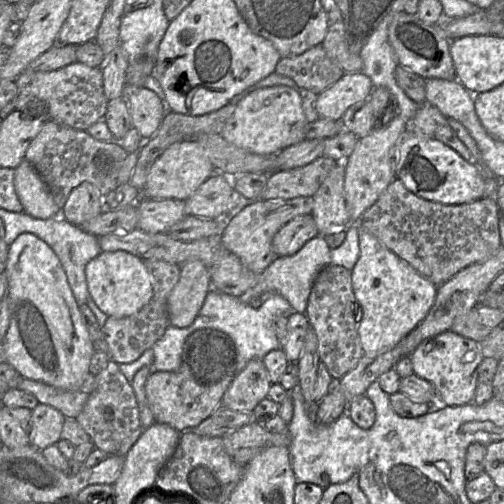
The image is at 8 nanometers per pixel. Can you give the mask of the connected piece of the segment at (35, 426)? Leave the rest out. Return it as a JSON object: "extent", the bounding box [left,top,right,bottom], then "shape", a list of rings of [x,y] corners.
{"extent":[29,404,66,450],"shape":[[[38,404],[29,421],[30,445],[38,450],[57,444],[66,417],[57,409],[46,404]]]}

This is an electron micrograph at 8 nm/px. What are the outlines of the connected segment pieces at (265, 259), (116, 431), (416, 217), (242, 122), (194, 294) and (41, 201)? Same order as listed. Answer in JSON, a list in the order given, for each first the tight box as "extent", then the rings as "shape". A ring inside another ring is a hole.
[{"extent":[221,196,313,276],"shape":[[[313,196],[246,202],[237,209],[235,215],[225,221],[221,236],[222,246],[226,251],[235,254],[244,266],[259,276],[277,258],[272,249],[274,235],[296,216],[312,214],[313,205]]]},{"extent":[75,359,143,457],"shape":[[[112,359],[95,376],[95,389],[89,394],[83,410],[75,419],[91,437],[94,447],[108,455],[124,457],[139,439],[143,428],[134,390],[120,371],[119,365]]]},{"extent":[357,179,502,287],"shape":[[[394,179],[357,222],[420,275],[439,287],[462,269],[493,257],[502,247],[497,200],[445,205],[418,197]]]},{"extent":[221,85,307,154],"shape":[[[277,85],[257,89],[242,98],[221,136],[231,144],[252,153],[277,154],[305,140],[307,124],[299,92],[288,86]]]},{"extent":[168,260,211,328],"shape":[[[199,260],[180,266],[180,278],[168,296],[170,324],[184,328],[193,323],[211,289],[209,268]]]},{"extent":[14,159,61,219],"shape":[[[26,159],[14,169],[14,187],[24,212],[28,215],[38,219],[60,216],[61,209],[54,202],[48,186]]]}]

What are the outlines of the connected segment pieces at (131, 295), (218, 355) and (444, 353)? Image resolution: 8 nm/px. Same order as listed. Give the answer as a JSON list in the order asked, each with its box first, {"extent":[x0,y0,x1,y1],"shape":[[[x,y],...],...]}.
[{"extent":[85,251,154,318],"shape":[[[126,251],[101,252],[85,267],[90,297],[108,317],[123,318],[137,313],[154,295],[150,274],[144,261]]]},{"extent":[145,328,238,434],"shape":[[[204,328],[185,341],[182,363],[177,371],[155,371],[145,384],[148,405],[155,422],[167,424],[181,434],[192,430],[222,404],[222,397],[237,374],[238,353],[234,341],[226,333]]]},{"extent":[410,330,483,406],"shape":[[[449,330],[423,341],[410,356],[414,374],[433,385],[440,403],[462,406],[473,402],[478,384],[478,368],[483,360],[480,343]]]}]

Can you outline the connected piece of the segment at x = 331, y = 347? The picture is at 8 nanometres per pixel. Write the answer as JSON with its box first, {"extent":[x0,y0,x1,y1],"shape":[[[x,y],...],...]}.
{"extent":[304,266,364,381],"shape":[[[325,266],[313,282],[304,313],[317,337],[319,359],[334,381],[354,369],[364,355],[357,333],[358,307],[351,278],[351,271],[343,266]]]}

